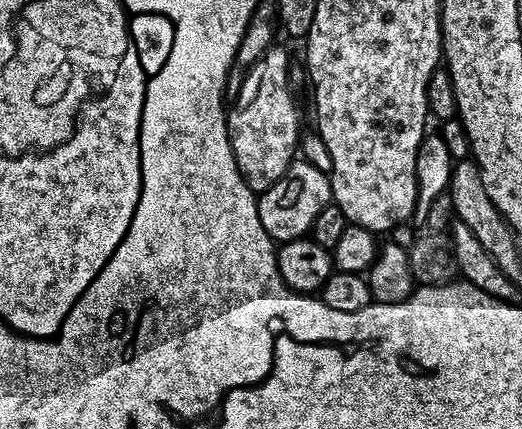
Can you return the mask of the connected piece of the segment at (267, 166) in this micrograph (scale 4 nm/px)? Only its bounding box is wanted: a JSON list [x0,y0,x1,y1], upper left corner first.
[226,46,302,193]

